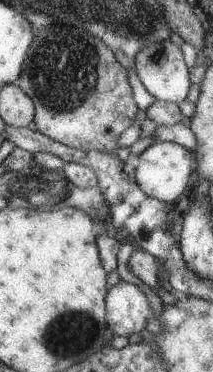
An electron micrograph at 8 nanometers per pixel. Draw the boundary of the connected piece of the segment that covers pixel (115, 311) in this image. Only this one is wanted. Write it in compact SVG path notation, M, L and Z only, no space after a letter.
M118 281L105 297L105 318L114 335L129 337L144 331L152 314L138 287Z

